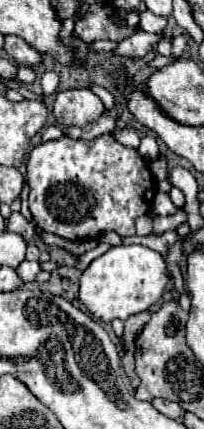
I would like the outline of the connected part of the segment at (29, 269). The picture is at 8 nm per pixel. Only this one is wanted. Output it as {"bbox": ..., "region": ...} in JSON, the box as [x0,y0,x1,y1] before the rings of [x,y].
{"bbox":[16,261,40,281],"region":[[[22,261],[20,267],[16,267],[16,273],[22,281],[34,281],[36,275],[40,273],[40,263],[38,261]]]}

